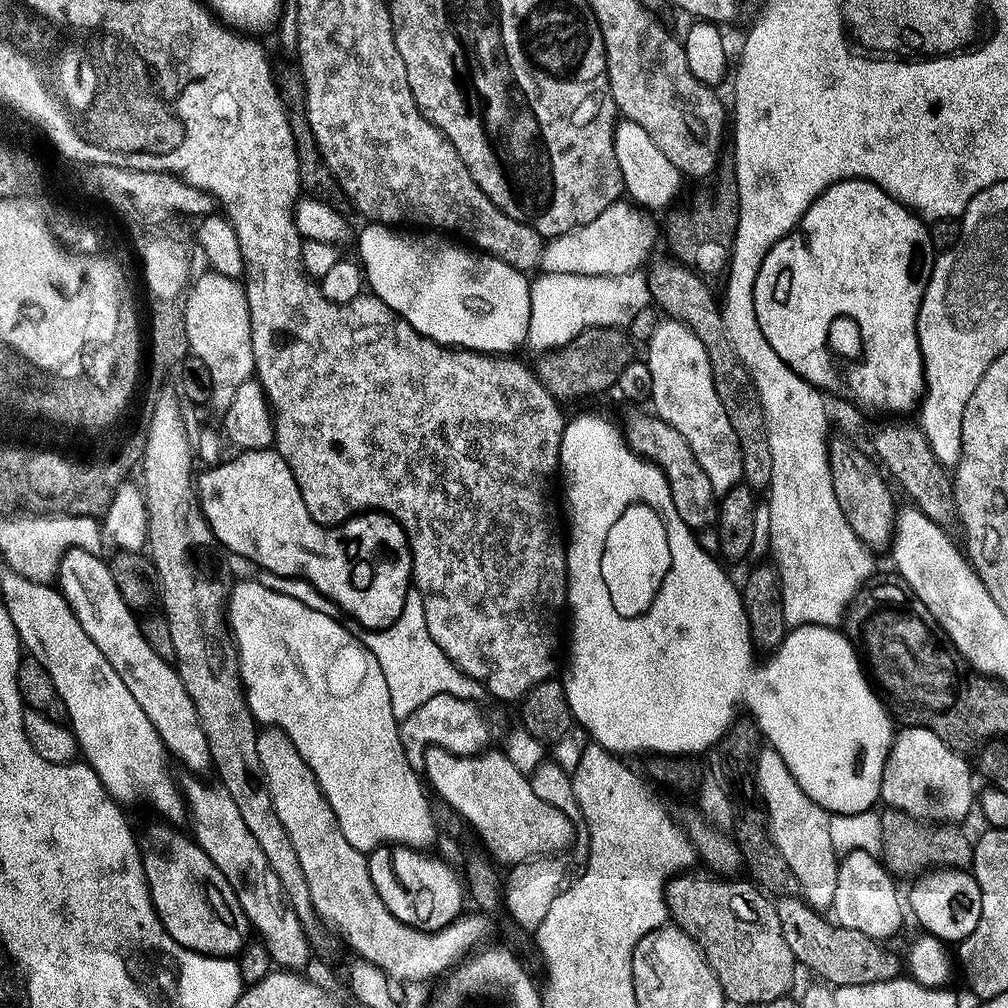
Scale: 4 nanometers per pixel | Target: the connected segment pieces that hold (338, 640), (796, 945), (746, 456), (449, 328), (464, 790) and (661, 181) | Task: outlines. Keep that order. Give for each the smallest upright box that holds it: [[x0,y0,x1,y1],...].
[[264,609,438,854],[775,894,902,988],[646,258,774,490],[356,222,531,354],[423,748,574,866],[612,119,682,210]]

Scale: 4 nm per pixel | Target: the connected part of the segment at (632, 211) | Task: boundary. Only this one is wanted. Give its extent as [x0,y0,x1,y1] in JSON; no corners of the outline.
[541,199,660,276]

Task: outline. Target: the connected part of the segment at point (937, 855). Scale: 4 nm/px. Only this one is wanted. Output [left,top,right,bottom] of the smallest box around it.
[879,807,974,878]

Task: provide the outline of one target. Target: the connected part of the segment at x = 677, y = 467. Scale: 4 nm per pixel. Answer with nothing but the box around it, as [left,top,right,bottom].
[622,412,718,530]

